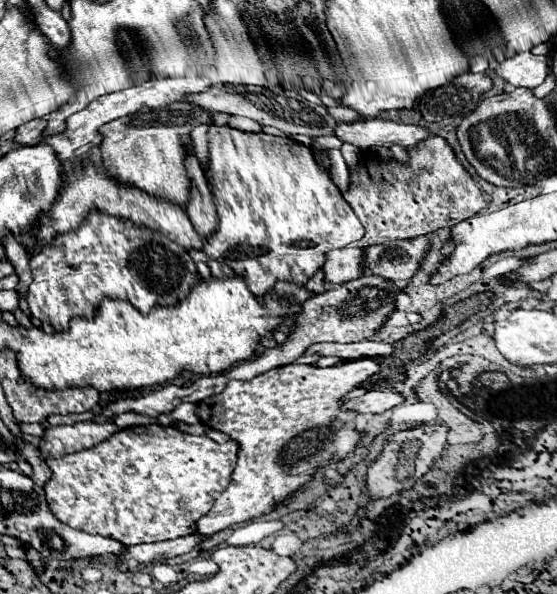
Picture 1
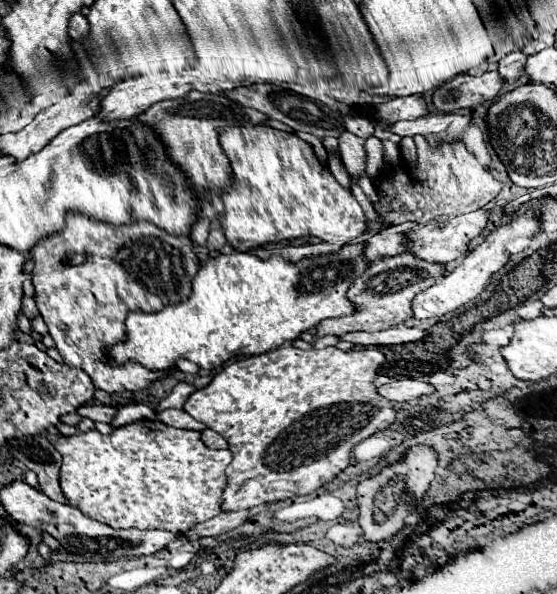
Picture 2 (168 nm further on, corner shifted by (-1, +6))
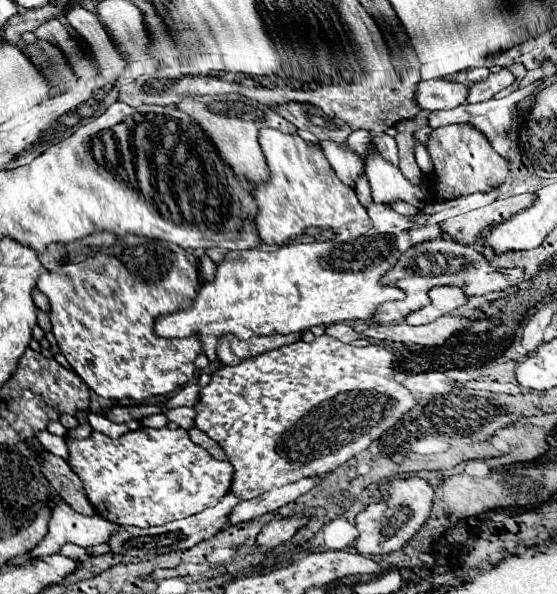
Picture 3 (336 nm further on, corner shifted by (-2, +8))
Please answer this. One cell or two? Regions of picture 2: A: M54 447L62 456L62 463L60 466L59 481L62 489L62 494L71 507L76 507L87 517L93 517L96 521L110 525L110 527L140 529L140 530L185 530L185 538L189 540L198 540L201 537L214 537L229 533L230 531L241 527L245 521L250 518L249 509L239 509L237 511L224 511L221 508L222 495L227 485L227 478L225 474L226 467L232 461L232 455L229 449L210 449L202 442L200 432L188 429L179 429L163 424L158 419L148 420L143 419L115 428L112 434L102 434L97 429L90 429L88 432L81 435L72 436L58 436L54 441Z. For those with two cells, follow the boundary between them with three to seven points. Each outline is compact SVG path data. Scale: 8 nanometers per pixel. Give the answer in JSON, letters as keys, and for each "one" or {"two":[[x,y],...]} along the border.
{"A":{"two":[[222,511],[208,520],[194,524],[186,531]]}}

